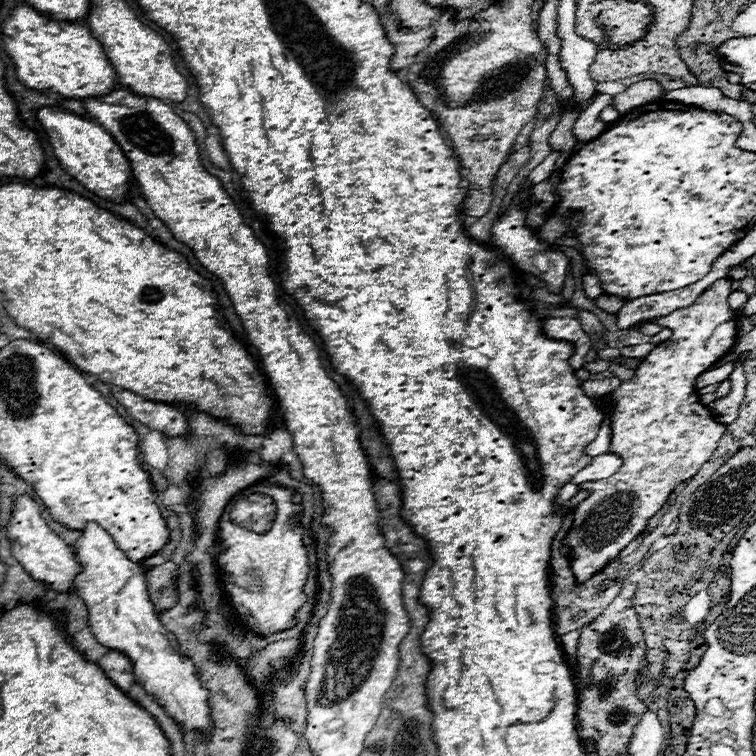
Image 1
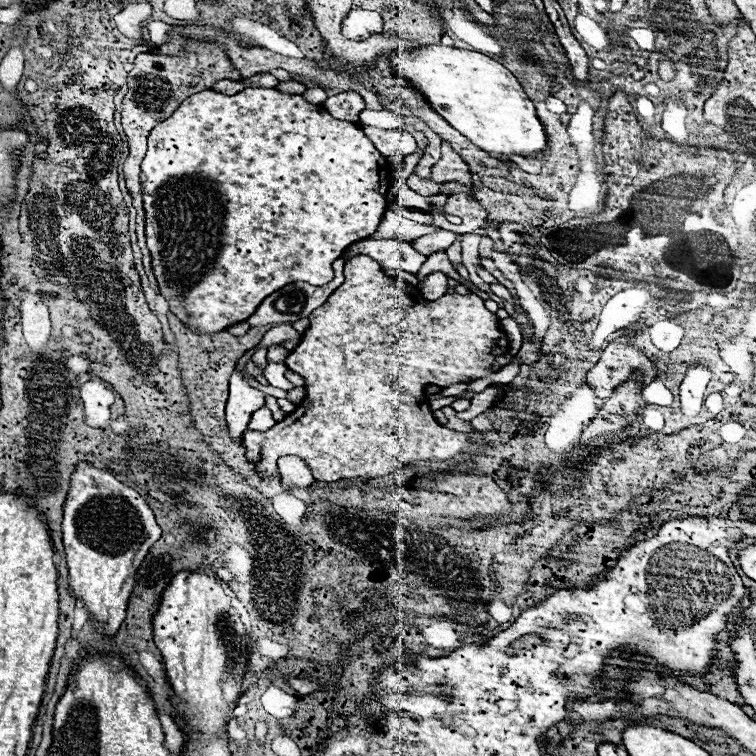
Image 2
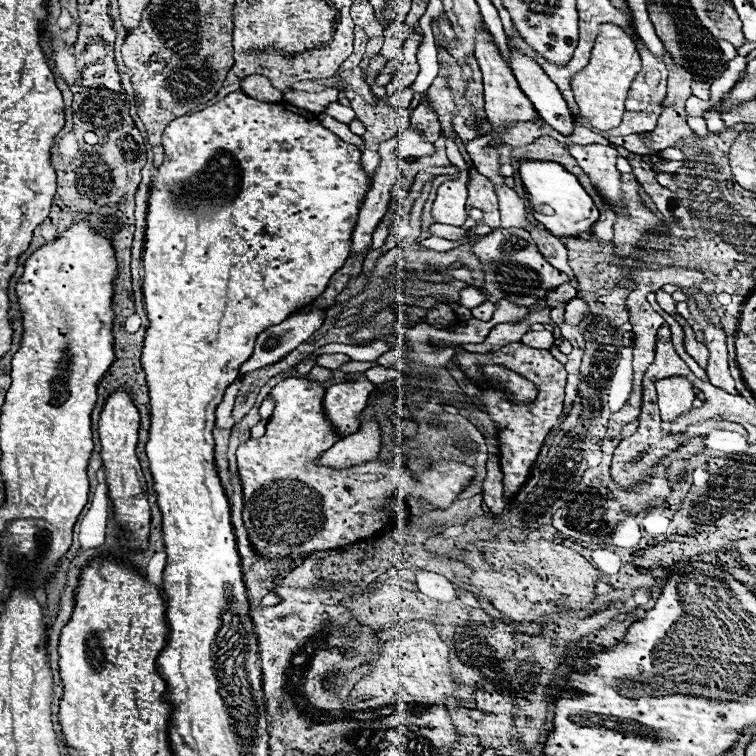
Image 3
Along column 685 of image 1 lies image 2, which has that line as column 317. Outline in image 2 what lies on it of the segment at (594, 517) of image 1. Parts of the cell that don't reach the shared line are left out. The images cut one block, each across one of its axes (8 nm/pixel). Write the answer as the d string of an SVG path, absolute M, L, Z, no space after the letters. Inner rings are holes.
M354 256L346 262L344 266L344 276L346 276L346 282L326 300L326 304L322 304L320 308L316 308L316 312L312 312L310 316L310 328L306 330L304 338L300 340L300 344L292 350L292 354L286 358L286 366L290 370L294 370L296 374L300 374L306 382L304 382L304 388L306 388L306 395L304 400L300 405L292 412L288 414L282 422L278 422L276 426L272 426L270 430L266 432L254 432L254 430L246 430L248 426L248 420L250 416L262 408L262 398L264 394L258 392L256 388L252 388L247 380L245 380L242 375L234 370L229 381L229 396L228 404L226 404L226 422L228 422L228 434L234 442L240 442L244 444L246 448L246 458L248 462L254 462L256 464L256 472L260 478L272 478L272 476L278 476L278 458L282 456L300 456L312 470L314 478L318 482L338 482L338 480L354 480L354 478L378 478L378 476L388 476L392 472L396 472L402 464L414 464L414 462L444 462L444 460L450 460L458 454L466 454L468 452L468 446L472 444L468 434L462 434L462 432L456 432L456 430L450 430L442 424L438 424L433 416L433 411L431 410L426 396L422 394L424 392L424 386L428 384L436 384L440 388L446 388L446 386L452 386L452 384L458 384L458 382L472 382L472 380L478 380L478 378L488 378L490 374L494 374L492 370L492 364L498 356L502 354L508 354L510 350L510 342L506 338L506 334L500 328L498 324L498 318L486 310L484 306L484 300L478 298L476 294L446 294L434 302L430 300L424 300L424 296L420 296L418 288L416 286L410 286L410 284L400 280L400 278L390 278L382 272L380 264L368 256Z

